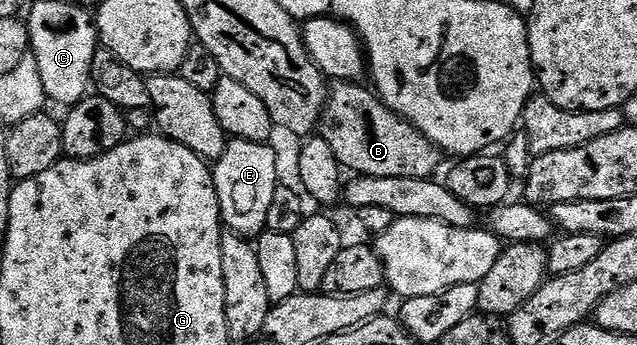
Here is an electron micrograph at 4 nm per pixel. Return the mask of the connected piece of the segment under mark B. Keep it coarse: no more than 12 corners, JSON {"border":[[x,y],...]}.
{"border":[[369,87],[329,89],[317,131],[343,169],[431,179],[443,153]]}

